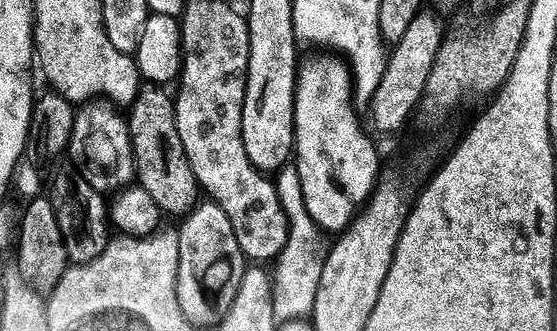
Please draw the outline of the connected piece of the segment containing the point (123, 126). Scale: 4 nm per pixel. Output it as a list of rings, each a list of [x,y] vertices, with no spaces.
[[[90,102],[76,113],[67,156],[73,159],[70,160],[72,167],[80,172],[84,180],[91,182],[94,190],[97,187],[97,180],[103,180],[103,182],[119,180],[117,185],[123,189],[123,182],[137,175],[129,121],[117,112],[120,111],[108,103]]]

